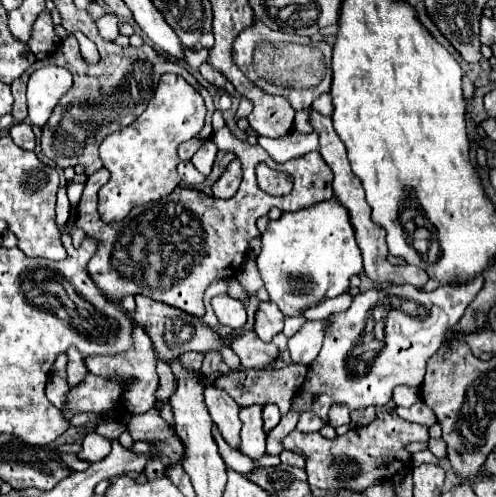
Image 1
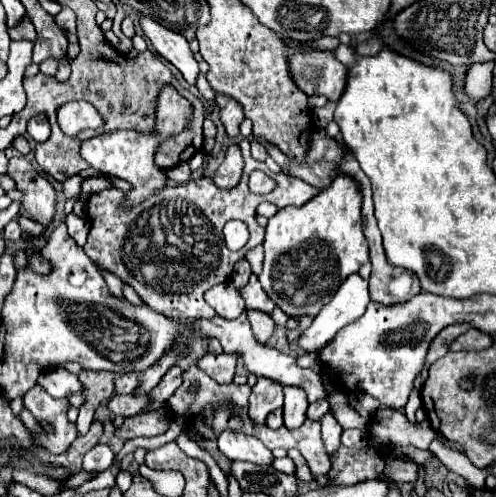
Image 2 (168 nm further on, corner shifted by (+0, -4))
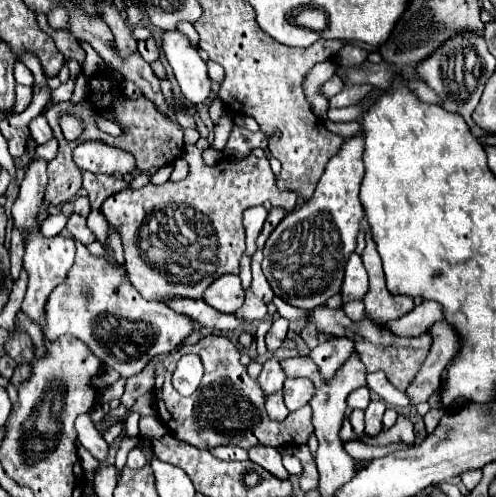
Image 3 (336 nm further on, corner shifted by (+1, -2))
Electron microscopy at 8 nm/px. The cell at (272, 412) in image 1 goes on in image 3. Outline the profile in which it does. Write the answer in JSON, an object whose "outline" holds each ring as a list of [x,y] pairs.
{"outline":[[[281,391],[267,395],[267,399],[265,399],[265,409],[267,409],[269,417],[271,417],[271,419],[277,419],[277,421],[283,421],[283,419],[289,415],[289,409],[287,409],[285,403],[283,403],[283,393],[281,393]]]}

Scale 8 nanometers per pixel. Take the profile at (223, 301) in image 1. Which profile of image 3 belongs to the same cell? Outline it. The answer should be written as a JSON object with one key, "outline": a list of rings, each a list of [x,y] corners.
{"outline":[[[223,275],[207,287],[203,299],[221,313],[235,313],[243,305],[245,291],[237,275]]]}

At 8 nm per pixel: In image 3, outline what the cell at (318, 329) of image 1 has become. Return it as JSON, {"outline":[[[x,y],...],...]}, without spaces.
{"outline":[[[351,253],[347,267],[345,267],[345,279],[343,279],[343,303],[351,301],[351,299],[363,299],[363,295],[367,293],[369,281],[367,281],[367,271],[363,267],[361,255]]]}

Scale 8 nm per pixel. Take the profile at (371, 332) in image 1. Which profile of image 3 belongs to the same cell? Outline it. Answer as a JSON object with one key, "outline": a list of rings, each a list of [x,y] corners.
{"outline":[[[421,301],[407,315],[403,315],[403,319],[397,319],[387,329],[401,337],[417,337],[417,335],[425,333],[427,327],[435,321],[445,321],[443,313],[439,311],[439,305],[431,303],[431,301]]]}

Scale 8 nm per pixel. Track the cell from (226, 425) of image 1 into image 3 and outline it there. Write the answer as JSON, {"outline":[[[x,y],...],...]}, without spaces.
{"outline":[[[251,447],[249,449],[249,459],[259,463],[265,471],[275,475],[277,479],[289,479],[289,473],[281,465],[281,453],[275,447]]]}

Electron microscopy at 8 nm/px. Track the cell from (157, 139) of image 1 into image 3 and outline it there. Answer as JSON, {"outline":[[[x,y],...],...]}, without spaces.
{"outline":[[[85,141],[73,149],[73,161],[81,171],[91,173],[107,173],[107,175],[127,175],[135,167],[135,159],[131,153],[121,151],[117,147],[109,147],[101,141]]]}

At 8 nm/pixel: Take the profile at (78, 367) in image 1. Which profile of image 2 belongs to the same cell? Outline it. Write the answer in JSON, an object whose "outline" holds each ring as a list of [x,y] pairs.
{"outline":[[[82,369],[78,373],[78,381],[82,383],[80,393],[84,397],[84,403],[80,407],[80,415],[78,415],[78,421],[76,421],[80,435],[84,435],[90,429],[92,419],[94,419],[94,411],[112,397],[112,377],[116,377],[116,375],[106,373],[106,371]]]}

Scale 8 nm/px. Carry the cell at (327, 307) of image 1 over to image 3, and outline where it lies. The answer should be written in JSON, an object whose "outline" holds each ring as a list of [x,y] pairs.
{"outline":[[[283,317],[275,319],[273,325],[271,325],[271,329],[269,329],[267,335],[265,335],[265,345],[267,345],[269,349],[277,349],[277,347],[283,343],[283,339],[285,339],[287,329],[289,329],[289,321],[287,321],[287,319],[283,319]]]}

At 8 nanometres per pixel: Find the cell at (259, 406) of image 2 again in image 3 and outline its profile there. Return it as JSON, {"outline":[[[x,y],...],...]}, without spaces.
{"outline":[[[271,357],[263,363],[263,369],[259,373],[259,383],[263,387],[263,393],[269,395],[271,391],[279,391],[283,387],[283,381],[285,381],[285,373],[279,365],[279,359],[277,357]]]}

